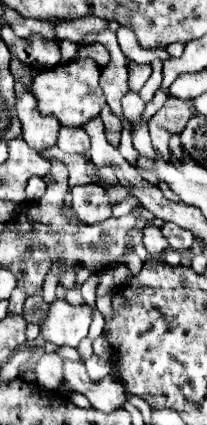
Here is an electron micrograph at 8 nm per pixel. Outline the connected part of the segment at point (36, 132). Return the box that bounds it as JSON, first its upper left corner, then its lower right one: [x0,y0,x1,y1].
[16,84,60,154]

